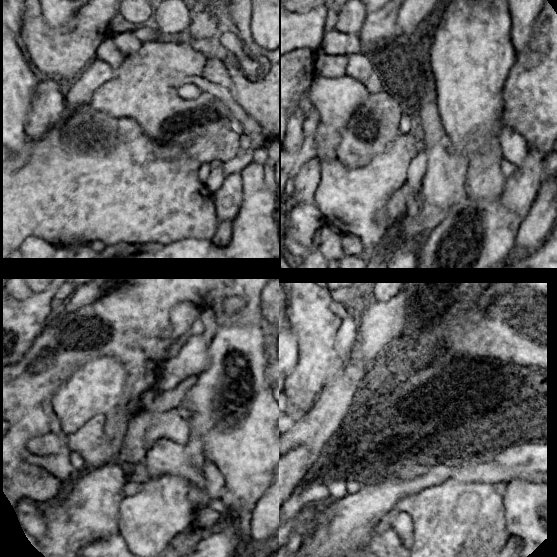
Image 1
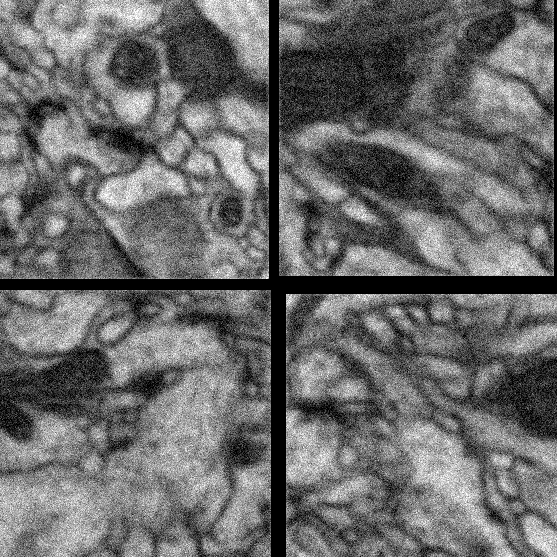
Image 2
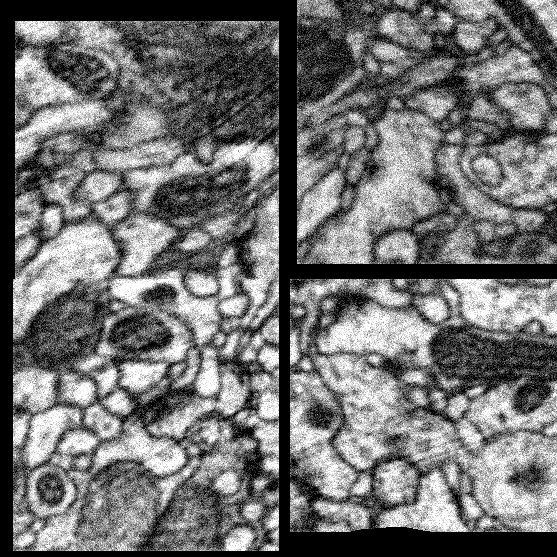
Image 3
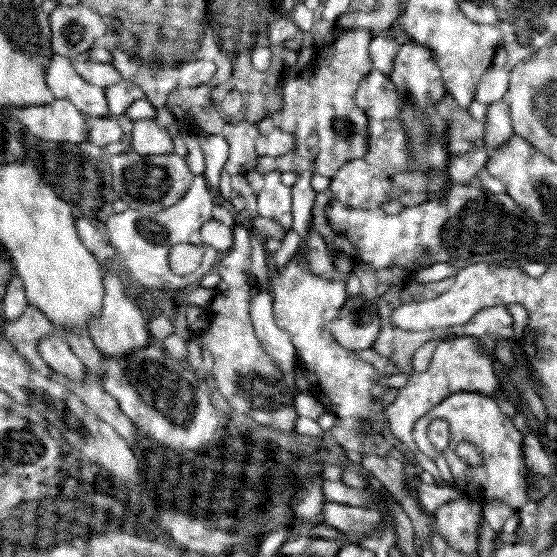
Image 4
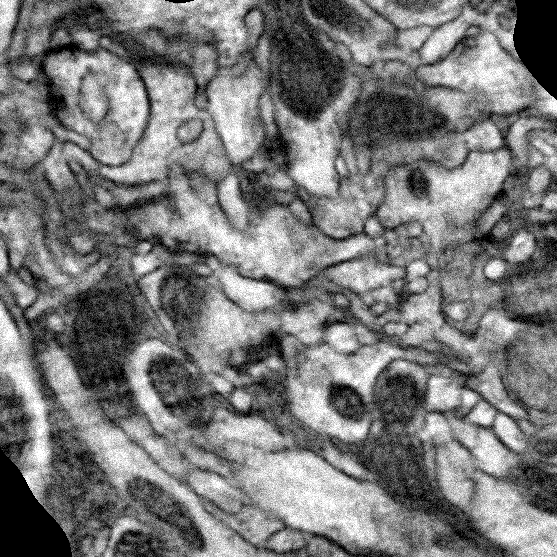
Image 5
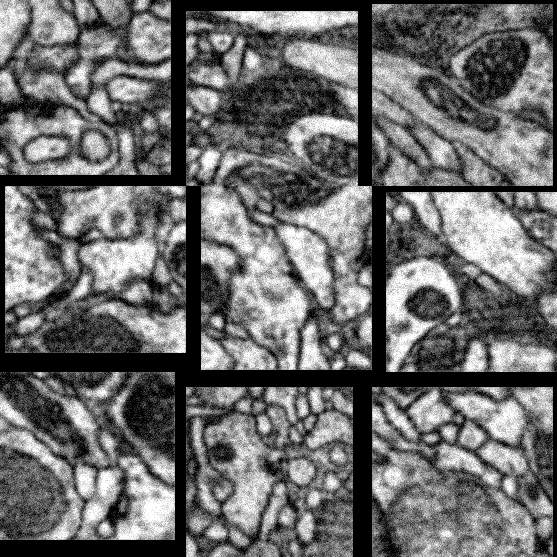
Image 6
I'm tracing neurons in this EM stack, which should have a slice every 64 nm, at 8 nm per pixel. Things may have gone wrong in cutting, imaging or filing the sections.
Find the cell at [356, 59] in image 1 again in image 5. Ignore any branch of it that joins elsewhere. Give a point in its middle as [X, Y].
[469, 397]

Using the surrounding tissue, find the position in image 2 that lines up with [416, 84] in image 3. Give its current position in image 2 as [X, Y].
[429, 392]

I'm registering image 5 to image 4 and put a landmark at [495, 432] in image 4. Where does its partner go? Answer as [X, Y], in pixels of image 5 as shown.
[107, 74]

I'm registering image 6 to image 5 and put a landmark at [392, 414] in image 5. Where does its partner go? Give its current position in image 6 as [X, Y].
[451, 336]

